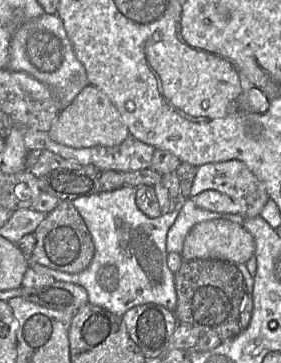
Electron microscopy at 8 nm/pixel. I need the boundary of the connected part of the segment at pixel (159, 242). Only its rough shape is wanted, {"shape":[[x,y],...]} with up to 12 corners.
{"shape":[[135,187],[72,204],[95,247],[74,274],[36,273],[82,286],[89,304],[174,312],[168,231],[184,204],[149,218]]}

